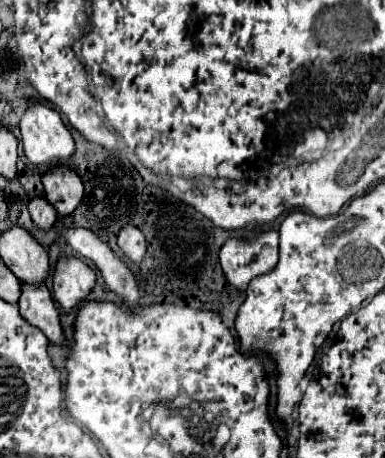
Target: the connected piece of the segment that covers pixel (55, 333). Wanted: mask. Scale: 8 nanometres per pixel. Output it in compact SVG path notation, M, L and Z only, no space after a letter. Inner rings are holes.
M23 285L23 293L21 293L21 299L17 305L19 305L21 317L29 325L41 329L51 343L57 343L61 347L67 345L67 339L63 335L63 327L59 321L59 311L53 305L51 293L45 285L41 285L41 287Z

